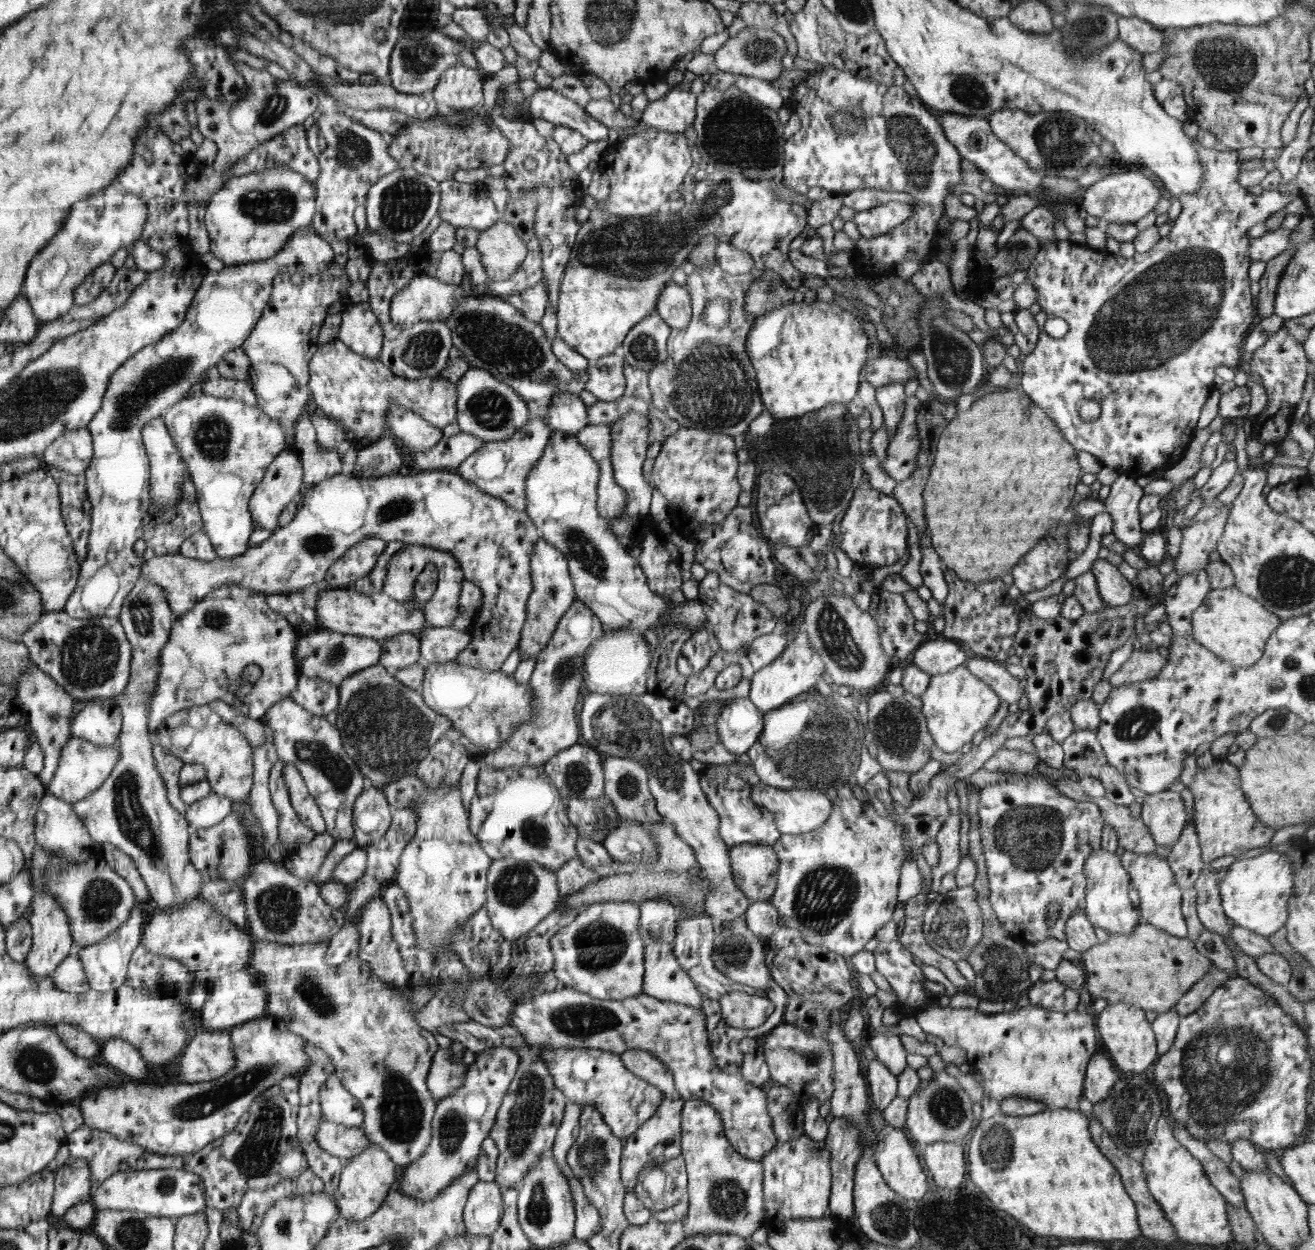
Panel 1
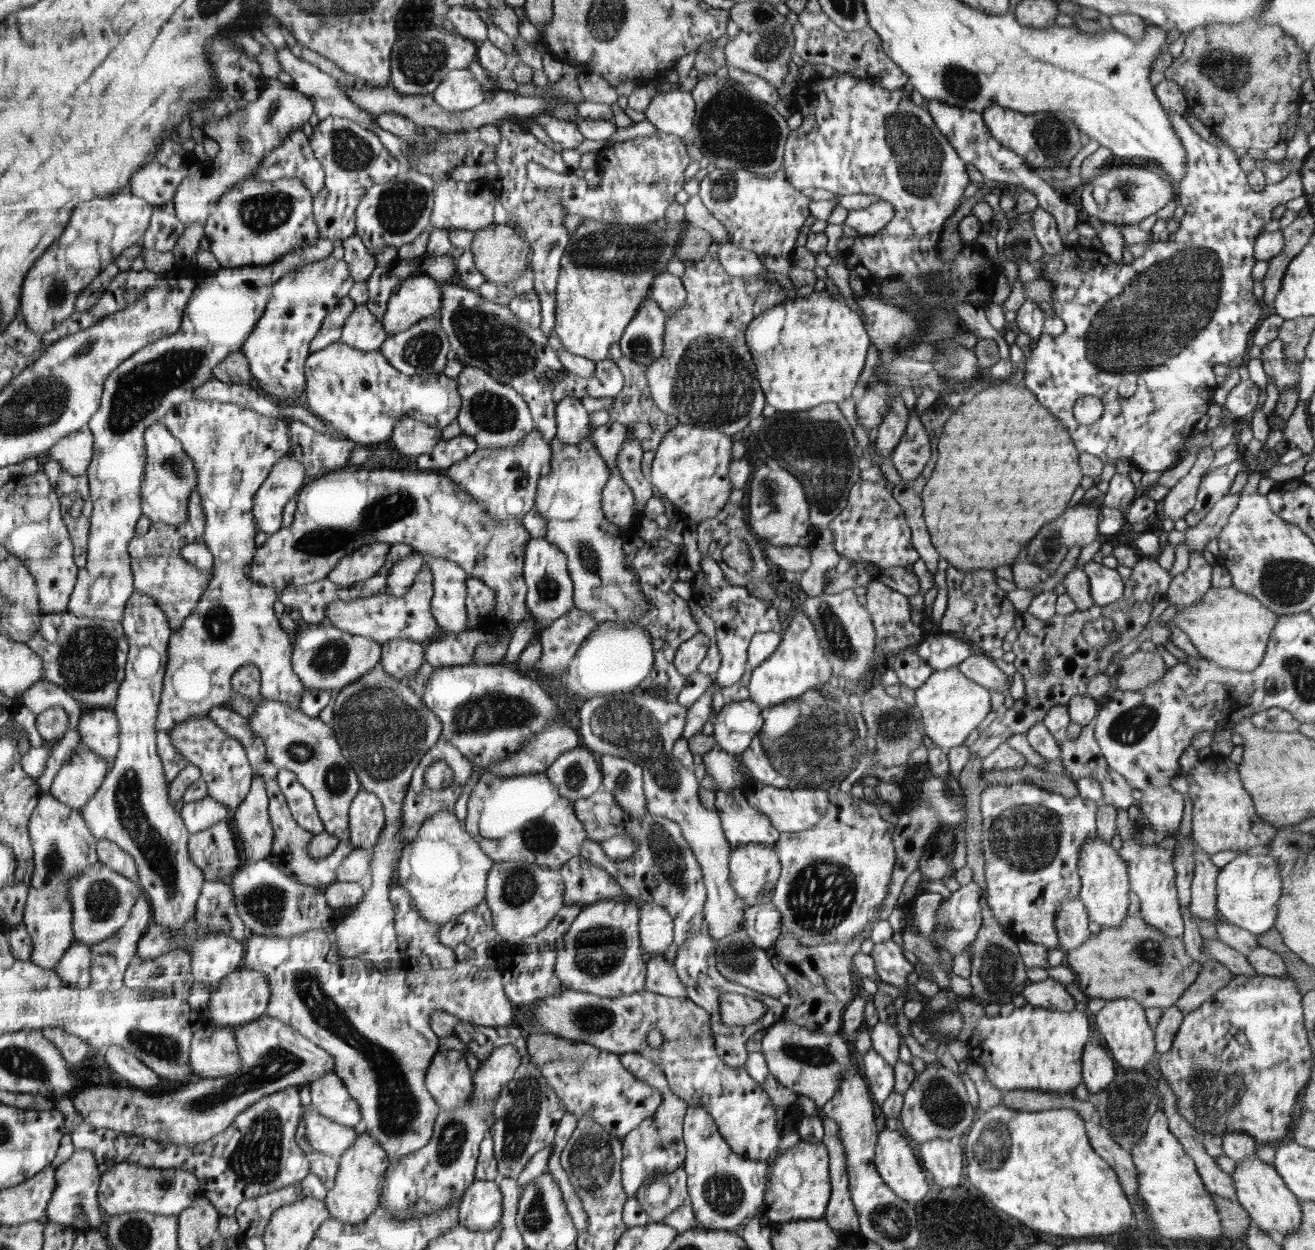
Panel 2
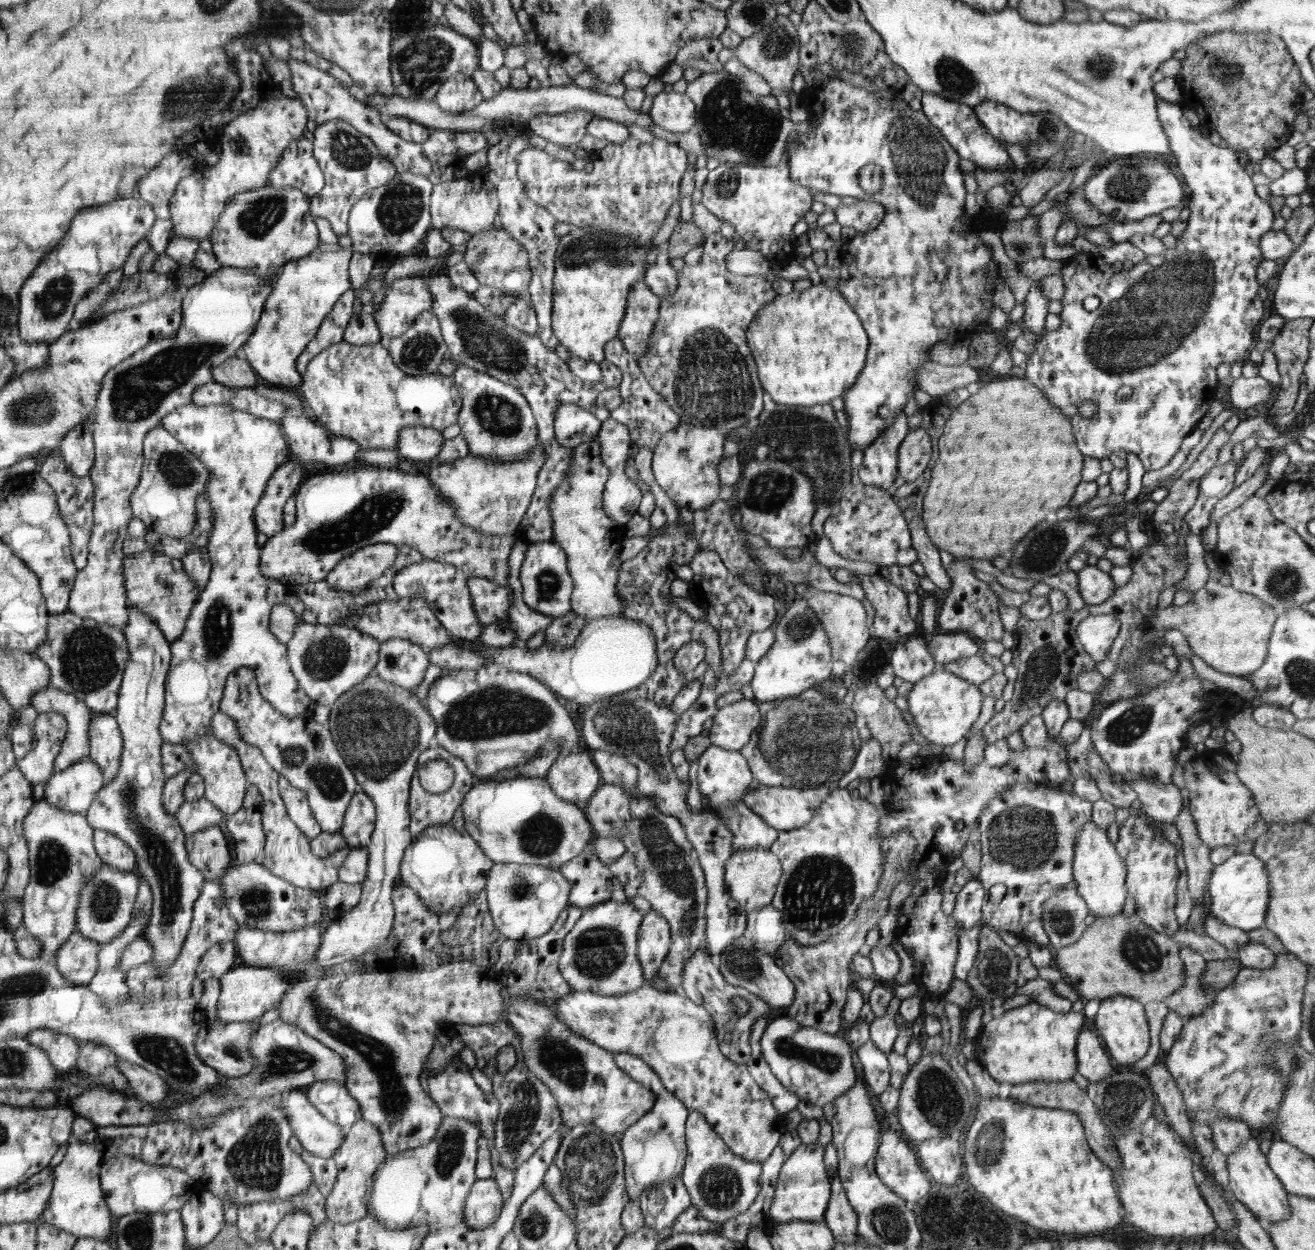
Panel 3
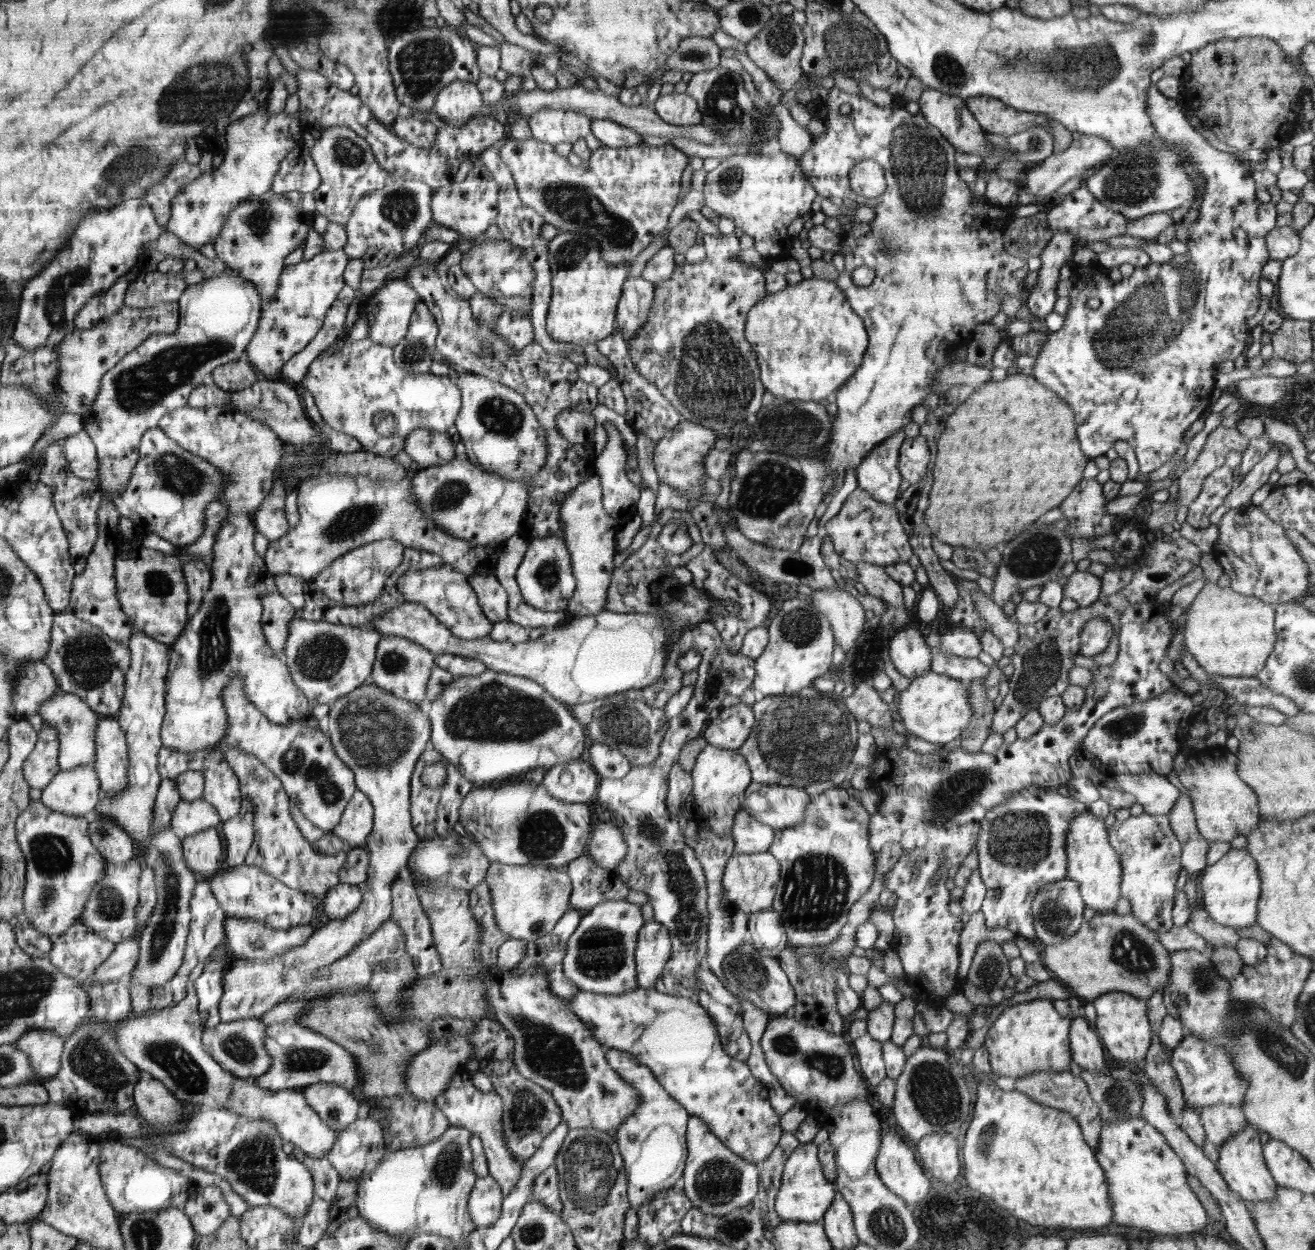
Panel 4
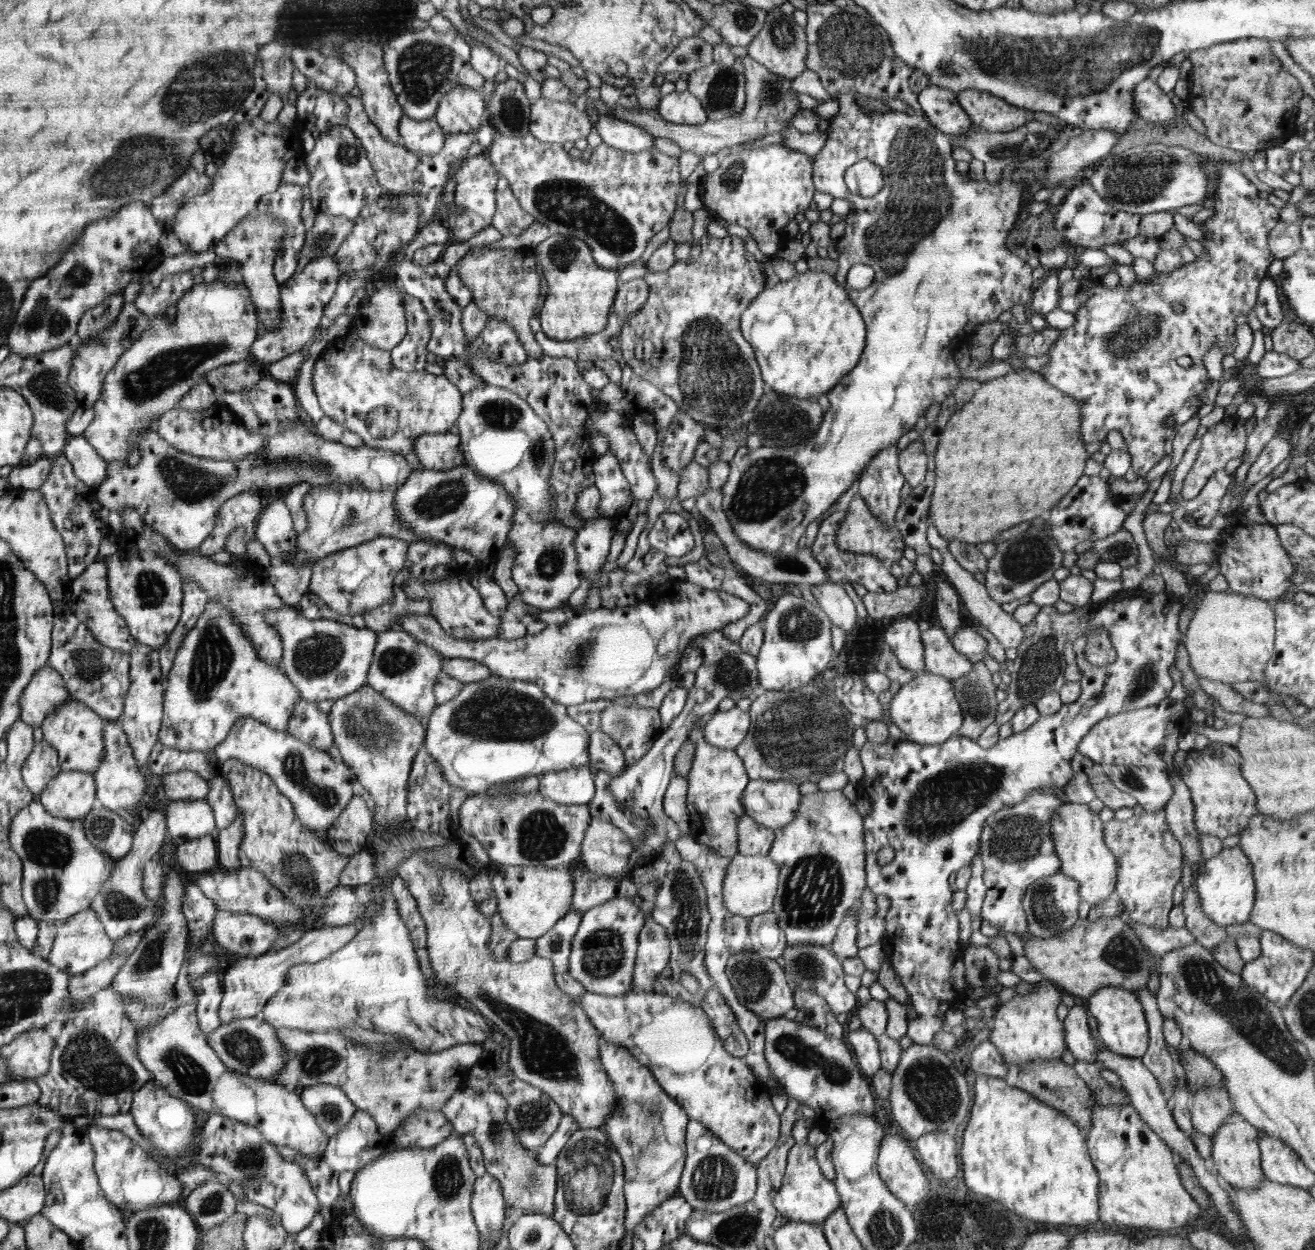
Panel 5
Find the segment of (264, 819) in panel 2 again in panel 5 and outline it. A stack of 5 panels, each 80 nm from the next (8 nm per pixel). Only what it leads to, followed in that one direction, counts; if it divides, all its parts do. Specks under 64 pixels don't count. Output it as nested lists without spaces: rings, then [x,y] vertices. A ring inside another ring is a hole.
[[[238,814],[231,826],[215,833],[219,843],[220,869],[232,871],[242,867],[239,850],[243,832],[246,832],[244,818]]]

